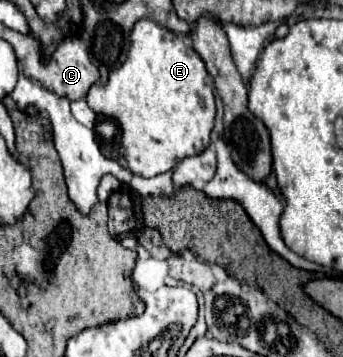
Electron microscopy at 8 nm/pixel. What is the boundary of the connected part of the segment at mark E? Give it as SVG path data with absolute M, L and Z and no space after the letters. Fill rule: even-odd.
M149 18L135 22L125 64L109 74L107 86L93 86L87 104L117 122L121 166L151 178L169 172L183 158L201 154L209 146L215 124L215 96L203 60L181 38Z

